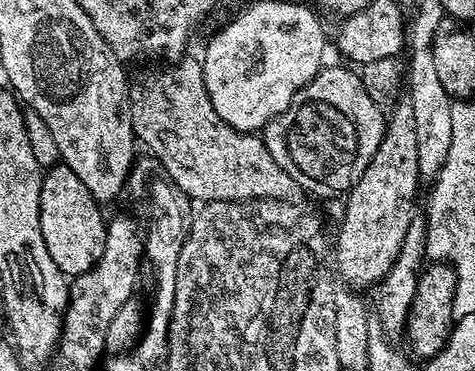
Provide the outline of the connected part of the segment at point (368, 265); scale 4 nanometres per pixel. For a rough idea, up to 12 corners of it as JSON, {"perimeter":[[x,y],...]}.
{"perimeter":[[414,109],[388,111],[371,164],[344,199],[337,270],[376,287],[415,221]]}

